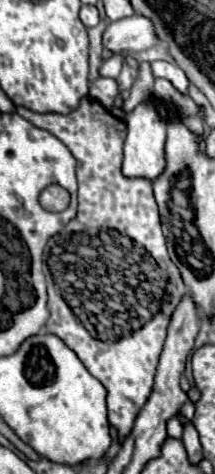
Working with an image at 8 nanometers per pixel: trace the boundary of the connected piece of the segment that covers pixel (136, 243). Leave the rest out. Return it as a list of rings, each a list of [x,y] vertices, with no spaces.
[[[91,97],[81,99],[79,107],[75,111],[67,113],[67,115],[59,115],[59,113],[35,113],[35,111],[25,109],[25,107],[17,107],[17,113],[23,119],[29,119],[35,127],[45,129],[51,135],[55,135],[71,151],[71,155],[77,161],[77,181],[79,181],[79,211],[77,211],[77,217],[59,233],[61,235],[61,251],[59,249],[57,251],[45,251],[45,261],[43,261],[43,271],[45,271],[47,287],[49,287],[49,311],[51,311],[51,317],[47,321],[47,333],[53,333],[53,335],[61,337],[77,353],[77,357],[83,361],[83,365],[87,367],[87,371],[103,383],[103,387],[107,391],[107,417],[109,417],[109,423],[119,429],[119,439],[123,441],[129,435],[135,417],[139,415],[139,411],[143,409],[143,405],[147,403],[147,399],[151,395],[151,385],[153,385],[153,379],[155,379],[155,369],[157,369],[159,355],[161,355],[161,349],[163,349],[163,341],[165,341],[165,335],[167,335],[167,325],[169,325],[171,313],[175,311],[177,303],[187,293],[187,287],[183,285],[179,269],[169,259],[165,237],[161,233],[161,221],[159,221],[159,211],[157,211],[157,203],[155,203],[155,197],[153,197],[151,181],[147,181],[143,177],[143,187],[139,187],[137,185],[139,179],[129,179],[129,177],[123,177],[123,173],[121,173],[123,141],[125,141],[125,135],[127,135],[125,123],[121,119],[113,117],[103,105],[99,105],[99,101],[95,101]]]

